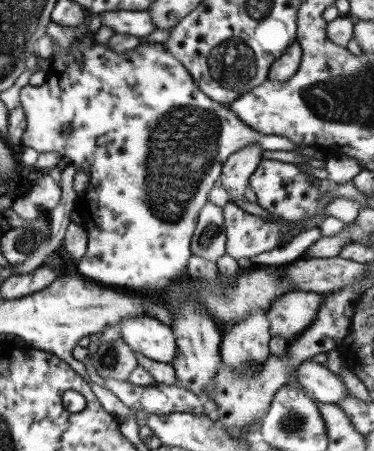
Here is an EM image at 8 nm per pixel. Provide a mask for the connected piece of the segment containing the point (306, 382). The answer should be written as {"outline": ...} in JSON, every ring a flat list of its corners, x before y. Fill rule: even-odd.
{"outline":[[306,360,302,362,297,369,297,378,299,387,301,387,306,393,309,393,315,401,336,404,346,395,351,394,344,386,340,376,337,376,332,371,326,368,326,365,320,363,311,362]]}

